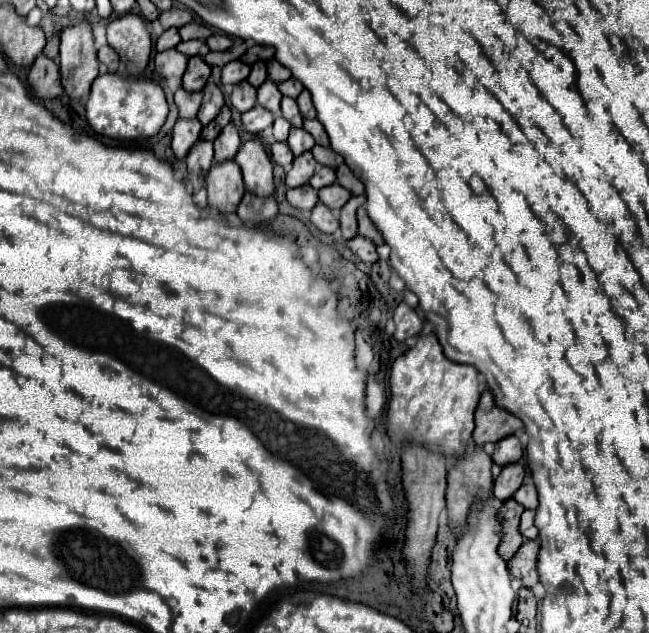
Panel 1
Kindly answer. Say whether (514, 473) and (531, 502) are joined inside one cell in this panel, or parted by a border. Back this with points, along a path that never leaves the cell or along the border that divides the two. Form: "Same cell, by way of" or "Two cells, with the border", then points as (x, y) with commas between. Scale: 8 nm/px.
Two cells, with the border (513, 497), (515, 495), (515, 492), (517, 492), (517, 490), (519, 490), (519, 488), (523, 485), (524, 479), (526, 478), (526, 473), (528, 471)

